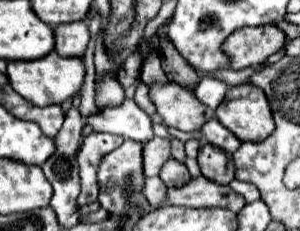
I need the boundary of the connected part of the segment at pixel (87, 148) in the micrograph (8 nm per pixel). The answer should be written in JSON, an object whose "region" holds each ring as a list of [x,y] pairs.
{"region":[[[92,132],[82,140],[82,146],[78,150],[78,164],[80,164],[80,184],[82,192],[78,198],[78,204],[88,204],[98,198],[98,182],[96,182],[96,170],[102,158],[118,148],[124,142],[122,136],[112,134],[98,134]]]}

